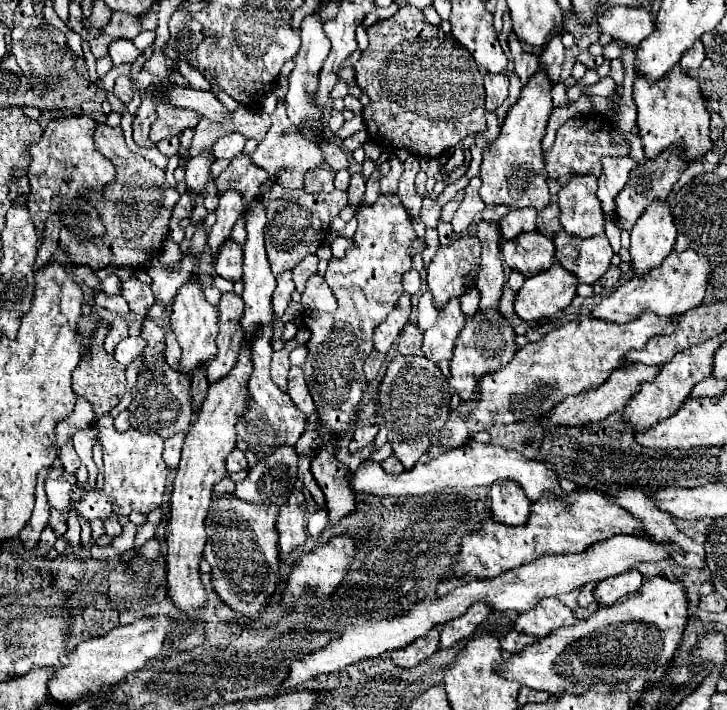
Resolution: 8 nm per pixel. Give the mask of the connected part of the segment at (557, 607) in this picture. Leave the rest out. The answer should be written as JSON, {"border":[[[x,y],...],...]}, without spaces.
{"border":[[[552,596],[552,598],[540,600],[532,610],[522,612],[514,622],[514,628],[526,634],[544,638],[552,630],[562,626],[572,626],[576,622],[578,622],[576,614],[566,604],[562,604],[558,598]]]}

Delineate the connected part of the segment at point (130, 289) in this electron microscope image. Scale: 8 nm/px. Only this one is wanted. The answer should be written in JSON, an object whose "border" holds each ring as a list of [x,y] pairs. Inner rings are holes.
{"border":[[[140,278],[124,280],[120,286],[120,294],[130,304],[130,310],[140,314],[140,316],[144,316],[146,310],[154,304],[154,294],[152,294],[150,286],[146,282],[142,282]]]}

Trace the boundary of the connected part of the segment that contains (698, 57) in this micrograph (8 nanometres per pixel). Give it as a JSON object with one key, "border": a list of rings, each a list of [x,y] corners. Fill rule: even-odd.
{"border":[[[698,40],[698,42],[696,42],[690,50],[686,50],[684,56],[680,58],[680,68],[684,68],[684,70],[700,68],[700,64],[702,64],[704,58],[706,58],[706,54],[704,54],[704,46],[702,46],[702,42]]]}

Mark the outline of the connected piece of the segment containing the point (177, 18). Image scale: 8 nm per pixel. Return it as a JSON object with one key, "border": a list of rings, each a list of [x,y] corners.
{"border":[[[178,8],[170,18],[170,40],[162,48],[164,56],[172,60],[172,72],[178,72],[178,60],[190,64],[190,54],[200,42],[204,42],[202,24],[188,10]]]}

